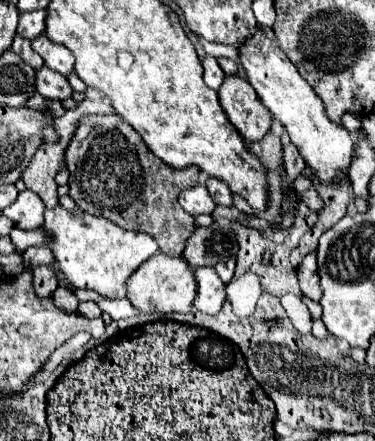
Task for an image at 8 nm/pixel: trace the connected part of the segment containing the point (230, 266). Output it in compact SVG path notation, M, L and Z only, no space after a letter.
M231 258L231 260L227 260L227 262L219 262L219 264L215 266L215 272L217 272L219 278L227 284L227 282L233 278L233 272L235 272L235 260Z

